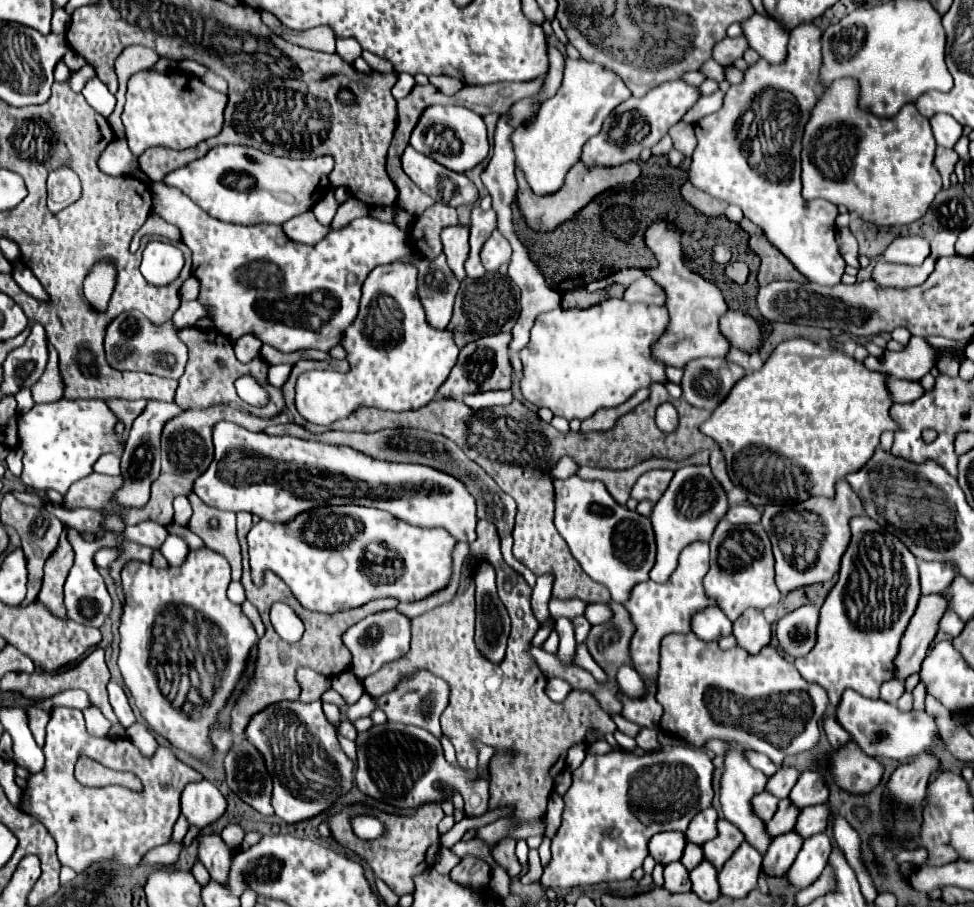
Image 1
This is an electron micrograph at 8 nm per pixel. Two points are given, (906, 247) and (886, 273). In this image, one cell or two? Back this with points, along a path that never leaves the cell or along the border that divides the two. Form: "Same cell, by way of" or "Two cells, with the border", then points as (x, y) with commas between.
Two cells, with the border (882, 260), (892, 262), (895, 264), (908, 264), (911, 266), (918, 266), (919, 264), (923, 264), (923, 262), (930, 255)

